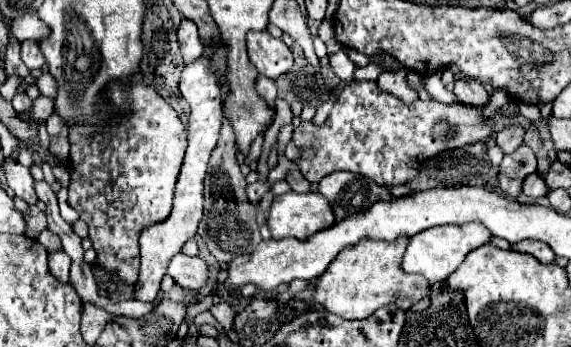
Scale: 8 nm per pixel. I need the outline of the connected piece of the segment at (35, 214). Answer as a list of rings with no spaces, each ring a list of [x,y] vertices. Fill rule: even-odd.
[[[30,205],[28,211],[26,211],[26,223],[28,223],[28,231],[26,235],[32,237],[32,239],[38,239],[40,231],[46,229],[48,221],[46,221],[46,213],[40,211],[36,205]]]

